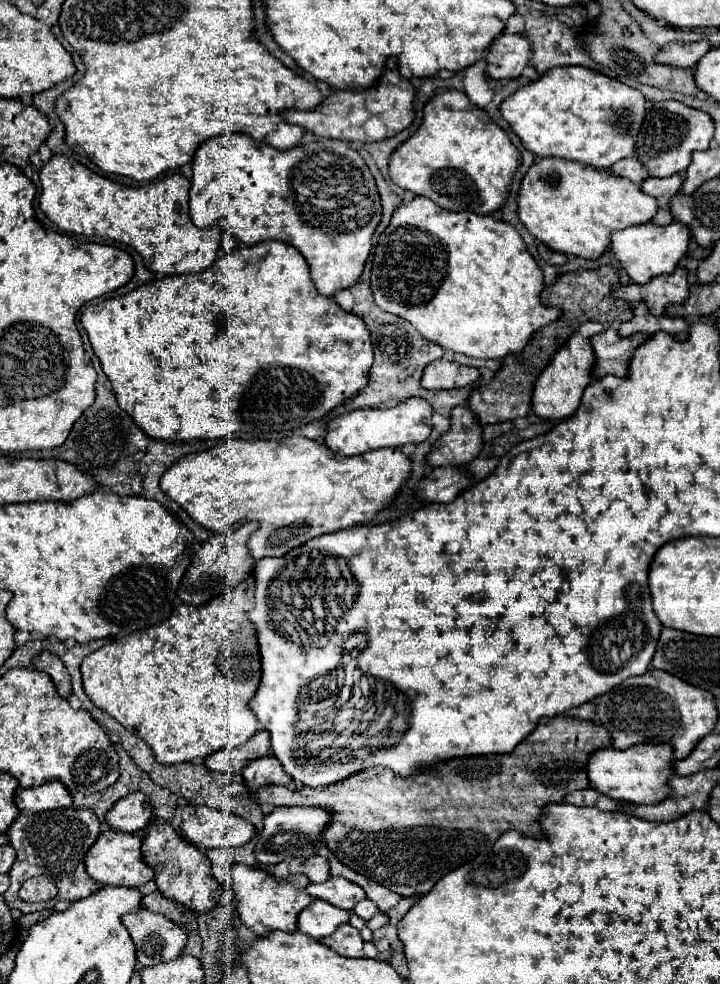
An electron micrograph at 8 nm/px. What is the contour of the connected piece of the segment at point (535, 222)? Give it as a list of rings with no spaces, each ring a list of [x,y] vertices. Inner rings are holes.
[[[543,157],[537,159],[527,175],[521,181],[519,199],[517,199],[517,215],[519,221],[527,227],[527,231],[545,243],[551,251],[565,253],[565,255],[577,255],[583,259],[597,259],[603,255],[603,251],[609,247],[609,235],[615,229],[625,229],[629,225],[641,225],[649,223],[651,217],[657,211],[657,203],[653,197],[645,195],[639,185],[631,183],[629,179],[613,175],[609,169],[593,169],[589,165],[581,165],[567,159],[557,157]]]

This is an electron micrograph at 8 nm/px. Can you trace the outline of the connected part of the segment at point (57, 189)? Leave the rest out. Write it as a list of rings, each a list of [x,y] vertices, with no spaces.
[[[55,155],[41,167],[39,177],[43,185],[43,193],[39,197],[41,211],[61,231],[97,235],[125,243],[143,255],[149,271],[159,271],[165,275],[199,273],[217,257],[221,229],[217,225],[205,229],[193,225],[187,209],[189,179],[183,175],[169,175],[163,181],[143,187],[127,187],[97,175],[75,159]]]

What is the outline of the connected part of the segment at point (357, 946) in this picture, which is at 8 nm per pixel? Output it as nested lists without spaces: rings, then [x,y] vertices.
[[[343,923],[335,929],[333,935],[321,939],[323,945],[327,945],[329,949],[337,951],[339,955],[345,957],[363,957],[363,939],[359,935],[359,931],[355,927],[351,927],[349,923]]]

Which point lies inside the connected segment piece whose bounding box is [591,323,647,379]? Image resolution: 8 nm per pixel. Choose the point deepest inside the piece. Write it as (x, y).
(612, 353)

